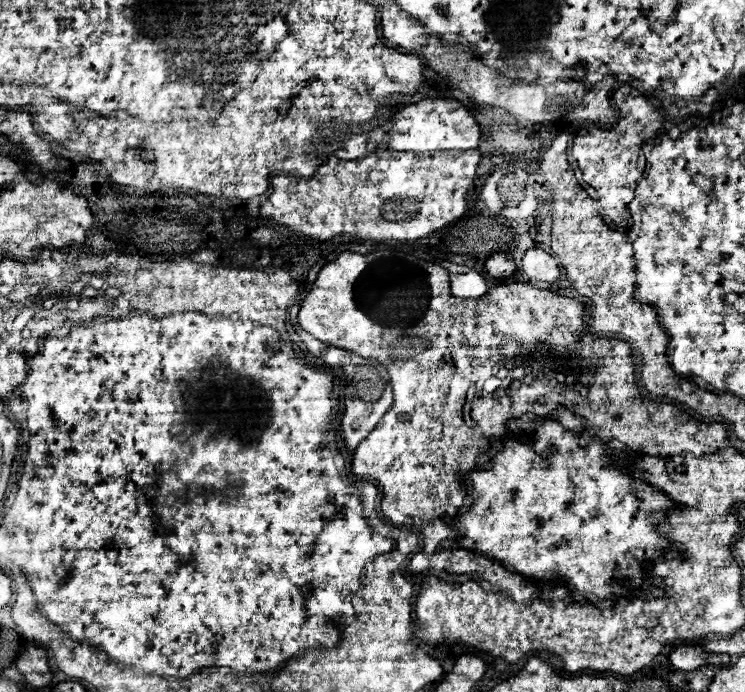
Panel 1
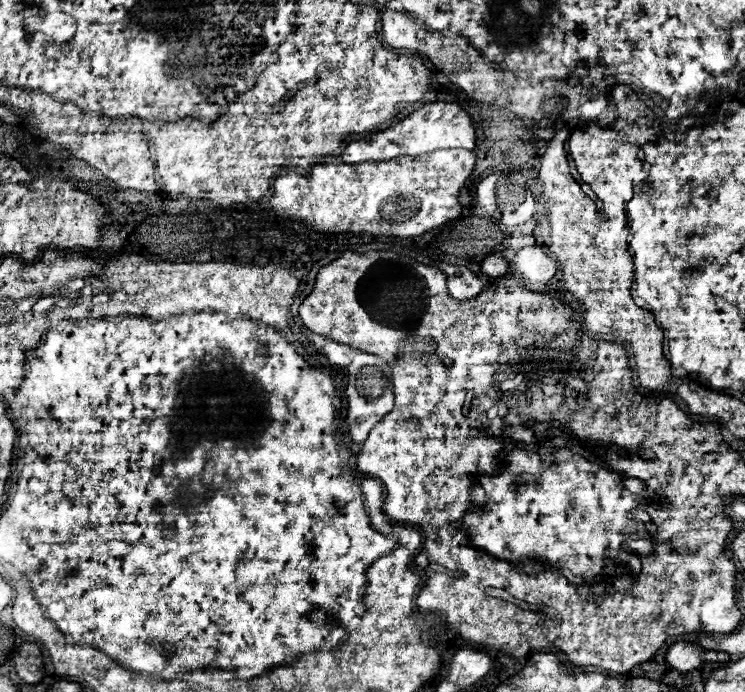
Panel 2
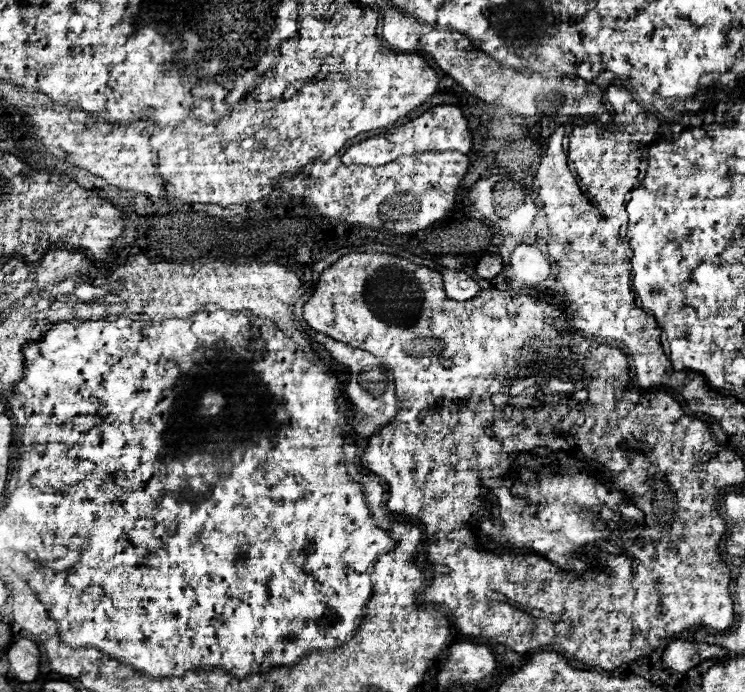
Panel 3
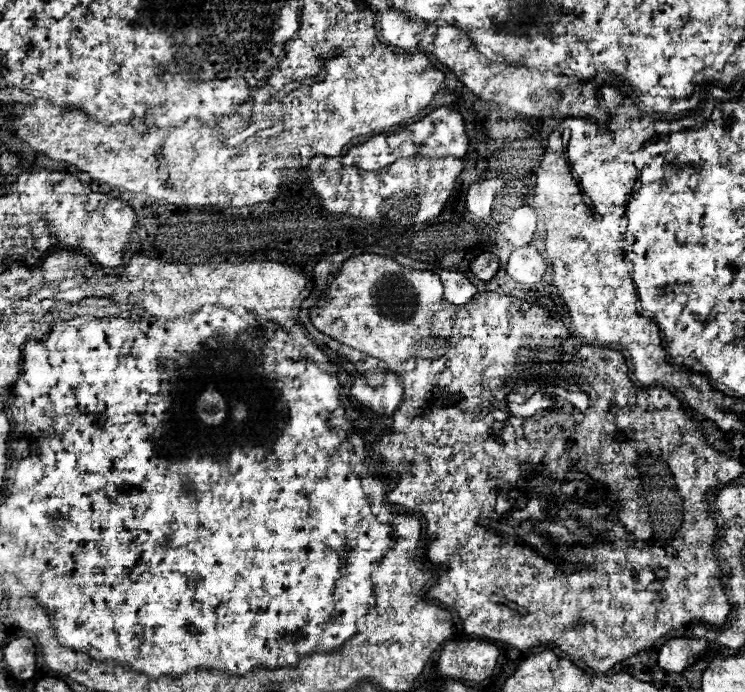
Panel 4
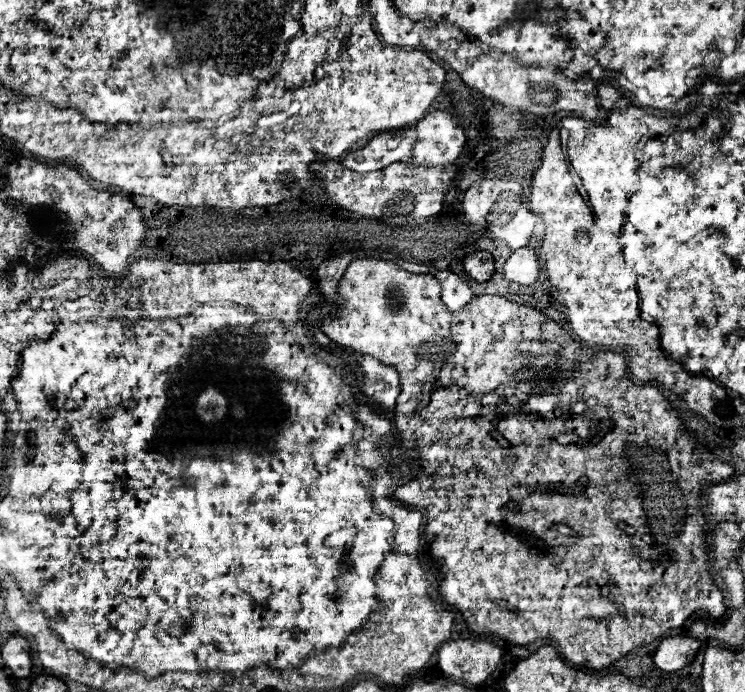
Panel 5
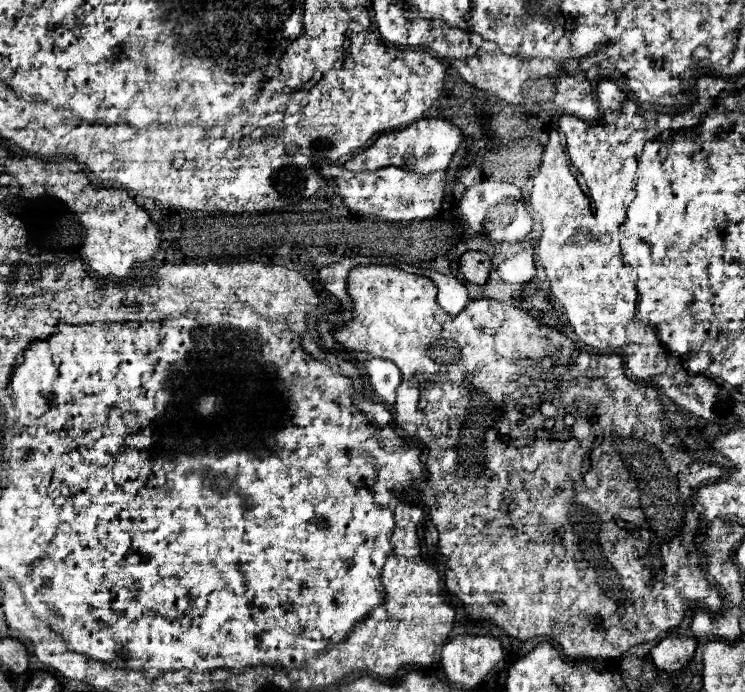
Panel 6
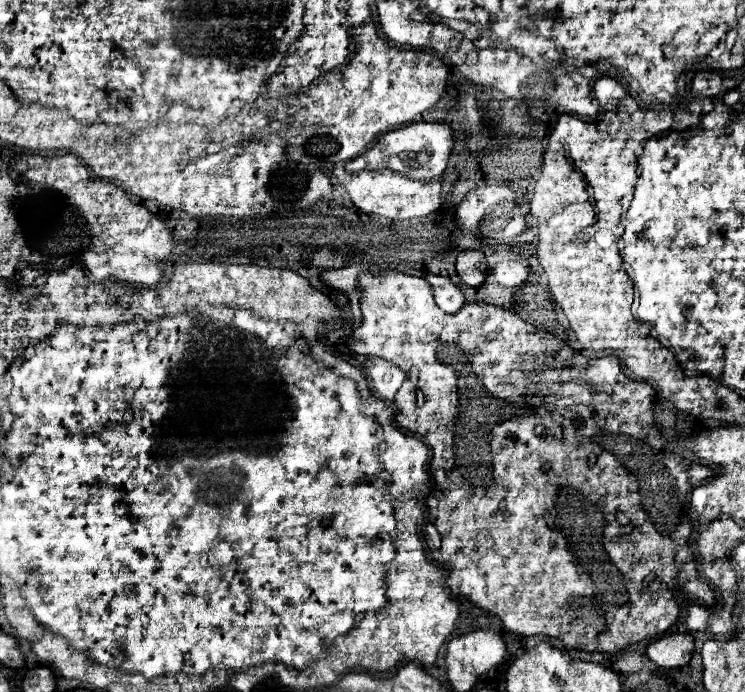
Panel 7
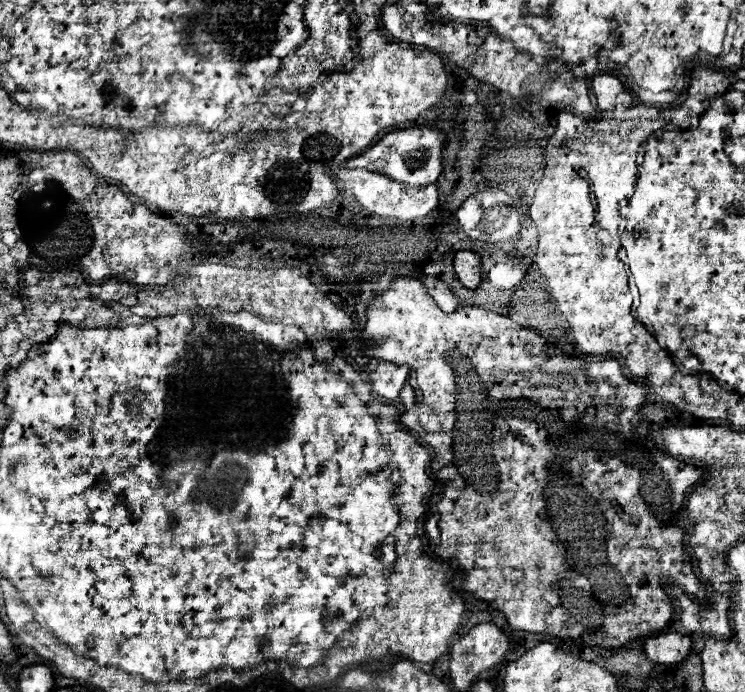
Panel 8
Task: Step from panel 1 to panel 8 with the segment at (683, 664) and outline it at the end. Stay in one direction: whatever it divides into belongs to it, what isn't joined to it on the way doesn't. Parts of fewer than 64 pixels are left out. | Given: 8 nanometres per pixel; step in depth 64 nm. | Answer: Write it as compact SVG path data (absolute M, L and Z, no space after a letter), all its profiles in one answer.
M676 632L658 634L646 640L644 652L652 662L678 664L690 654L690 638Z

